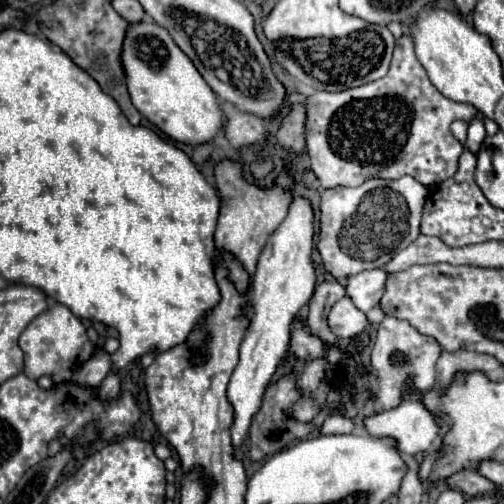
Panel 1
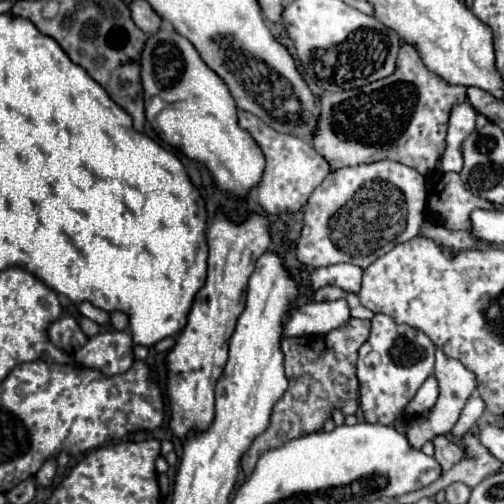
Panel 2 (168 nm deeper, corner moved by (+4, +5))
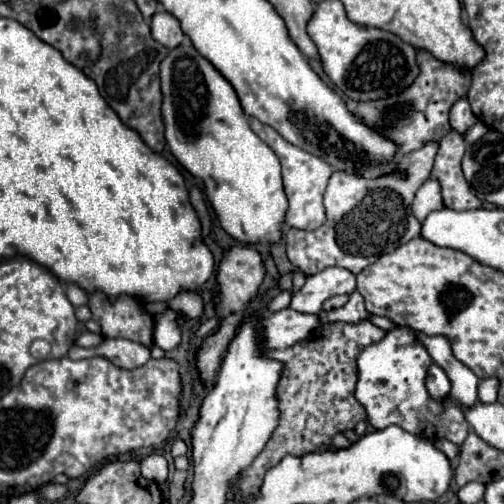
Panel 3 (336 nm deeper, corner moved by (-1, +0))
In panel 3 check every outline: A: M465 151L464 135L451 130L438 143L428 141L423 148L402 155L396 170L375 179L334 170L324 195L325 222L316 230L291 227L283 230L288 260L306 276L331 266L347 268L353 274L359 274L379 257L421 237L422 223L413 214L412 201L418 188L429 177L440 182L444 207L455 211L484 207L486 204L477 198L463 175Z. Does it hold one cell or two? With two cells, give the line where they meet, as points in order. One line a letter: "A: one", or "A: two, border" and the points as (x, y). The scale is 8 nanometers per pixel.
A: two, border (438, 143), (433, 160), (430, 176)

